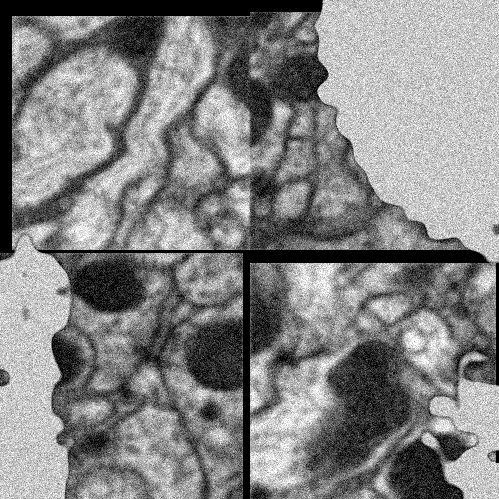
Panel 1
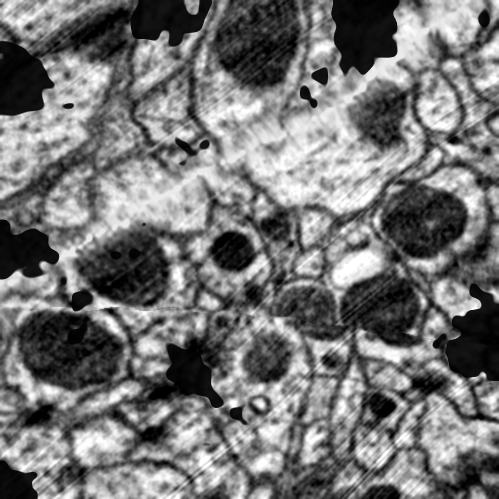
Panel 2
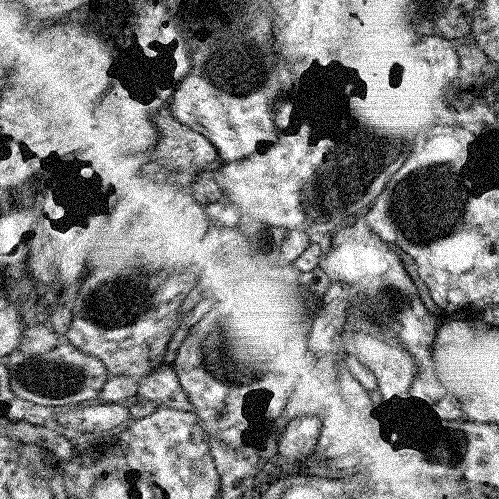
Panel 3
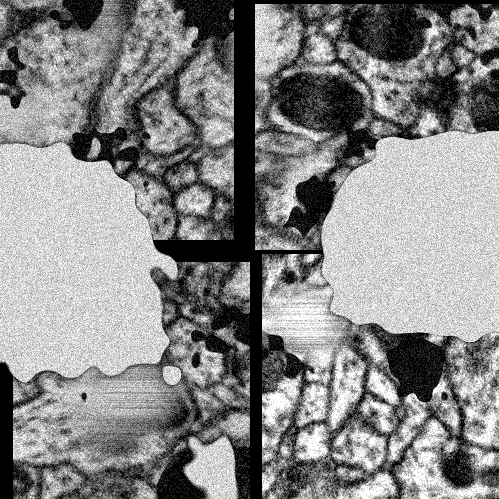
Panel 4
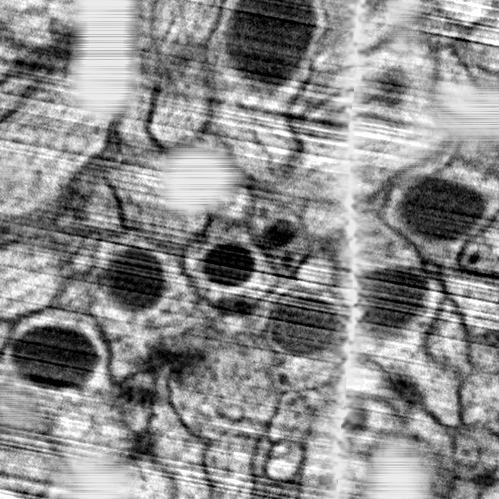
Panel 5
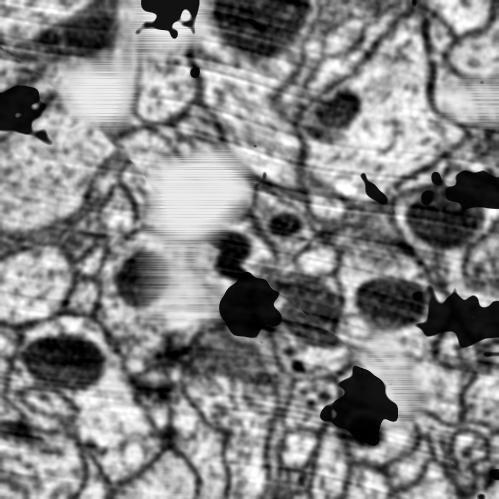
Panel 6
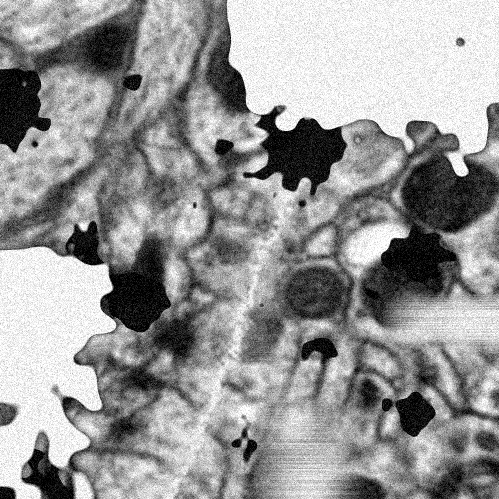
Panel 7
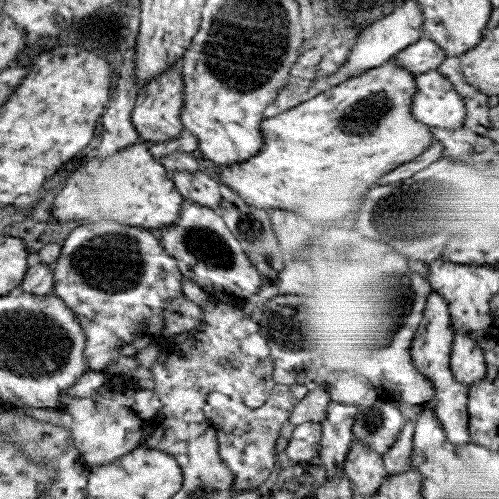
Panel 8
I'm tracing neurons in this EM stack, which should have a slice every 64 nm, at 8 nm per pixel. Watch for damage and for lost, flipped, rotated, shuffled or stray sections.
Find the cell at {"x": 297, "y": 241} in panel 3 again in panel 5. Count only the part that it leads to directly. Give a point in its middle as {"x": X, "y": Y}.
{"x": 322, "y": 218}

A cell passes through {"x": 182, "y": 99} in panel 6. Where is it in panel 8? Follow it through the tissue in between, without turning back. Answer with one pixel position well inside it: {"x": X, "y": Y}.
{"x": 159, "y": 112}

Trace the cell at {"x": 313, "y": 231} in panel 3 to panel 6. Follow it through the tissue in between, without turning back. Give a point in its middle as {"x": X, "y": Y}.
{"x": 384, "y": 126}

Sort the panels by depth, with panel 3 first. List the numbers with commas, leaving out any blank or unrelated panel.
3, 1, 4, 7, 2, 8, 5, 6

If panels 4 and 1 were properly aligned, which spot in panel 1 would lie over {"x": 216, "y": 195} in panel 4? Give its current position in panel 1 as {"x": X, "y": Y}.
{"x": 249, "y": 225}

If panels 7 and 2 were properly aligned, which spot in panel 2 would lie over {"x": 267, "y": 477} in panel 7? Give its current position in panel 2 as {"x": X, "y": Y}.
{"x": 287, "y": 498}

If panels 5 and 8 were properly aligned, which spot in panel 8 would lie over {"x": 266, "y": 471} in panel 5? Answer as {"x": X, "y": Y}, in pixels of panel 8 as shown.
{"x": 286, "y": 453}

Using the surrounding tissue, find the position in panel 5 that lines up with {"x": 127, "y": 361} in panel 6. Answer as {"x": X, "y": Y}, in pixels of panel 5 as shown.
{"x": 117, "y": 361}

